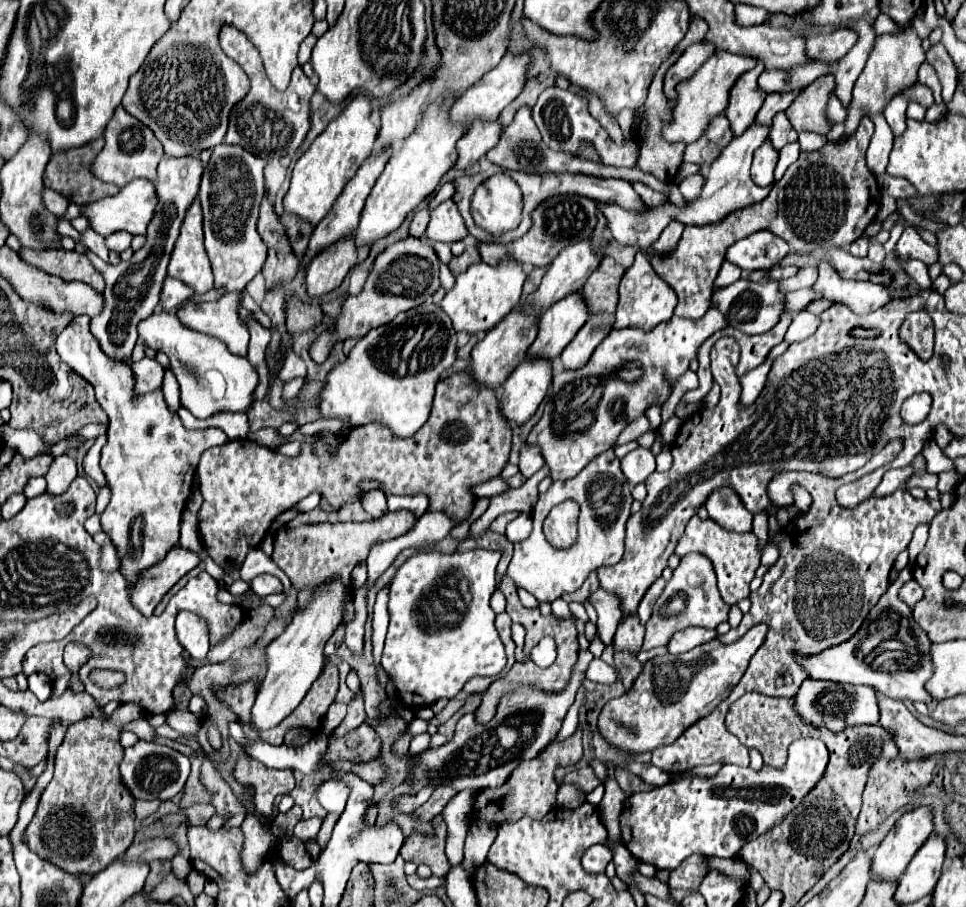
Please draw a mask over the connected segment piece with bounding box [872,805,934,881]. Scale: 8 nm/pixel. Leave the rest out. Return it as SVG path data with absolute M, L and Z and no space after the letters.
M920 805L920 807L914 807L912 811L904 813L896 821L896 825L890 829L890 833L884 837L880 847L876 849L874 859L872 859L872 877L874 879L884 879L884 881L898 881L900 875L904 873L904 869L908 867L910 859L914 857L914 853L924 845L924 841L930 837L932 831L934 831L932 807Z

